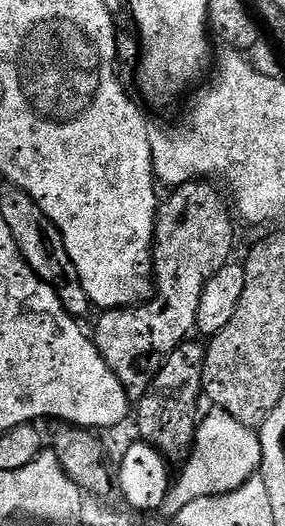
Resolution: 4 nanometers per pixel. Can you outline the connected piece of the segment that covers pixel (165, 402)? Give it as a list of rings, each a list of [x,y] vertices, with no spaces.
[[[183,342],[166,358],[161,372],[154,378],[142,397],[135,404],[138,434],[142,441],[150,443],[172,465],[181,466],[191,457],[195,432],[199,423],[199,398],[201,402],[204,356],[206,347],[200,342]]]

